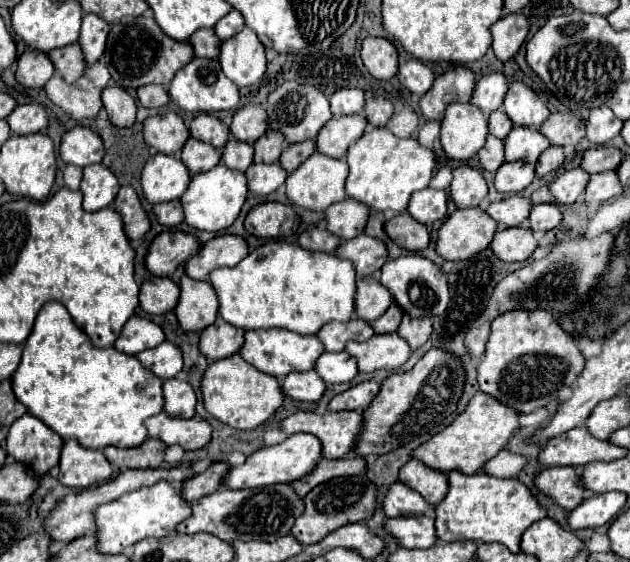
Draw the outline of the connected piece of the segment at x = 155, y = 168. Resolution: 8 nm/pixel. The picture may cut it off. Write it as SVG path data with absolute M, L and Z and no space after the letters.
M153 155L141 173L143 195L151 205L179 199L191 177L179 155Z

